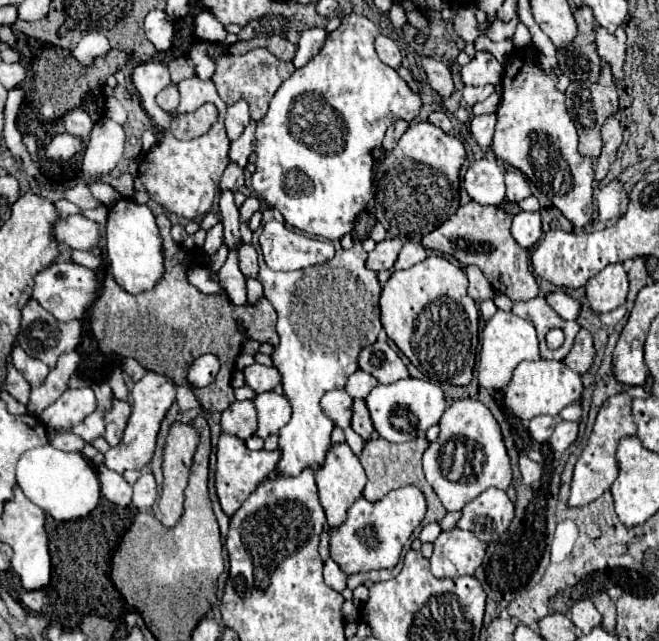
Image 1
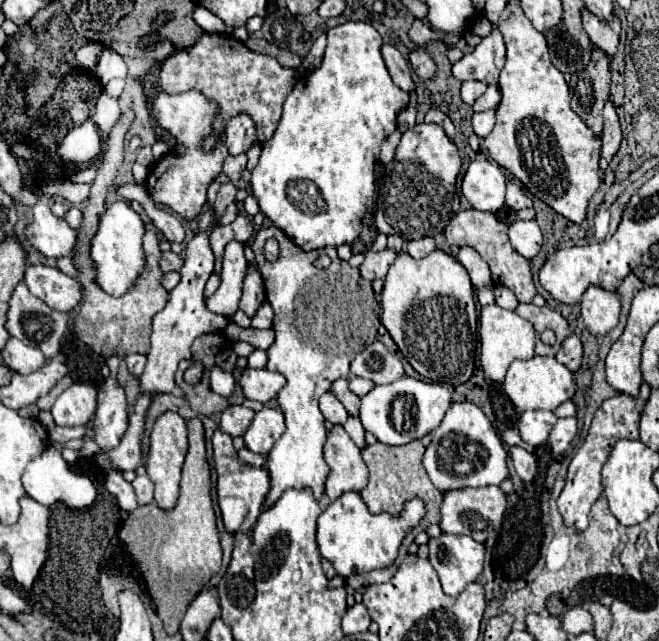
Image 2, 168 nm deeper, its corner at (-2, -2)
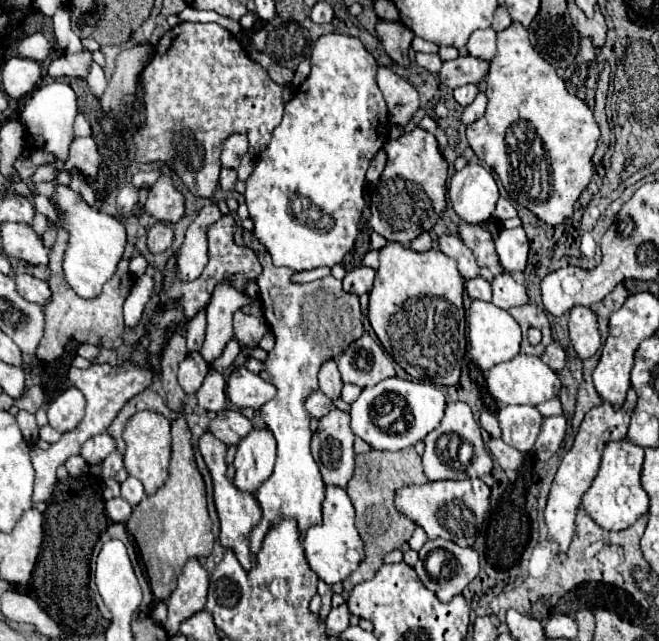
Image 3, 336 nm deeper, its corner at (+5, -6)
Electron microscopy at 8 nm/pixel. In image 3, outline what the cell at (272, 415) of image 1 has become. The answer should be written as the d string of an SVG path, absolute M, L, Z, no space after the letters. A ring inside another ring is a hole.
M253 429L237 445L233 485L243 493L257 493L257 489L269 479L275 465L275 439L267 429Z

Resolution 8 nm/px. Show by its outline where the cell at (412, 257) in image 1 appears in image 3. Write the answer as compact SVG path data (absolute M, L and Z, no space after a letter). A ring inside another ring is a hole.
M423 231L417 239L413 239L413 241L409 243L409 247L411 247L413 251L427 251L427 249L431 249L431 237L429 237L429 233Z

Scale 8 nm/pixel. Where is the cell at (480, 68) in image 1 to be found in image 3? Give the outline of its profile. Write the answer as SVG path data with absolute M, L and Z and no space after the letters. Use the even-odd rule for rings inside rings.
M467 55L467 57L453 59L453 61L445 61L439 71L439 77L449 89L457 89L467 83L479 83L489 71L487 67L489 67L487 61Z

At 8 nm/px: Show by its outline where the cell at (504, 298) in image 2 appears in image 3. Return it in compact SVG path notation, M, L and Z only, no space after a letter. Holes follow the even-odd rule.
M501 273L491 281L491 287L493 287L493 303L501 309L511 309L527 303L525 285L515 275Z

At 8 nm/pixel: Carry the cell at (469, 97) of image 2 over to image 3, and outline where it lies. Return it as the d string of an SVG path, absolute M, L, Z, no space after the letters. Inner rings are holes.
M463 85L463 87L455 89L455 101L465 107L465 105L469 105L477 97L477 93L479 93L477 85Z

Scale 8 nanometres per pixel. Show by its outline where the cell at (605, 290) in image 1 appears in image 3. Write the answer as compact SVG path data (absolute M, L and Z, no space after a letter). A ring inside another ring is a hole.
M573 307L569 315L569 339L579 359L589 359L601 345L597 315L589 307Z

